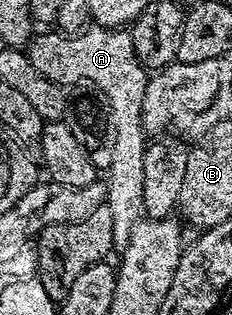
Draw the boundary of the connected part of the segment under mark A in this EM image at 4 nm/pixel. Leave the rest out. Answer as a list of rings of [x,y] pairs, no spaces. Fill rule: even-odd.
[[[90,26],[76,34],[62,34],[57,30],[45,30],[42,32],[45,32],[42,34],[42,36],[37,34],[32,37],[31,43],[27,48],[27,55],[29,61],[31,62],[31,66],[35,66],[35,70],[39,70],[39,74],[43,74],[49,80],[57,81],[57,83],[62,86],[70,86],[69,84],[94,84],[94,86],[97,87],[94,89],[96,89],[100,95],[105,96],[107,98],[107,102],[111,102],[111,110],[115,110],[115,155],[111,157],[111,166],[107,170],[109,180],[107,179],[105,203],[109,205],[109,209],[111,210],[113,247],[117,250],[123,250],[131,242],[131,234],[135,230],[135,226],[145,216],[145,207],[143,206],[143,162],[147,147],[147,133],[145,131],[145,127],[143,126],[143,98],[145,97],[145,91],[147,90],[147,86],[150,82],[150,77],[147,75],[147,68],[142,64],[140,58],[136,56],[135,46],[133,45],[133,40],[130,33],[120,28],[98,28],[96,26]]]

